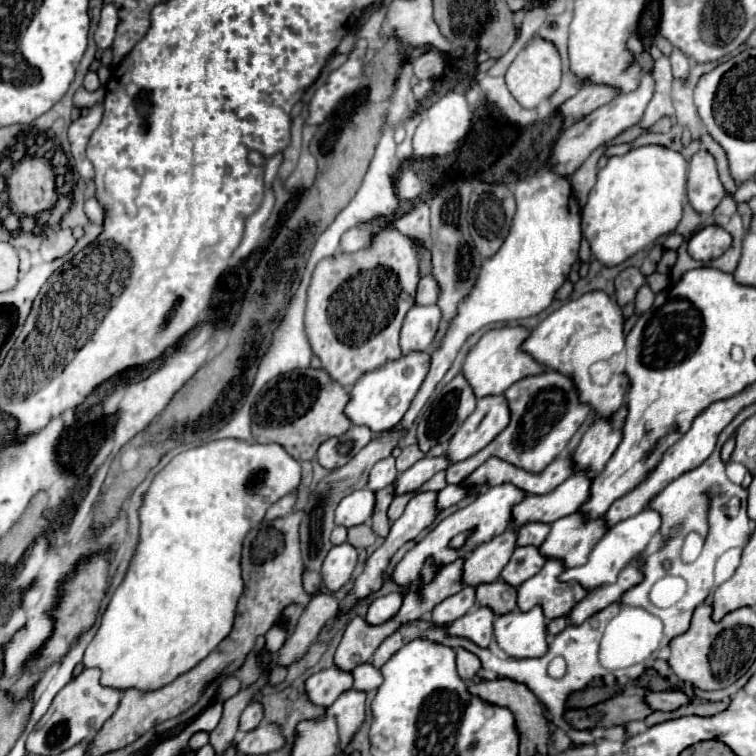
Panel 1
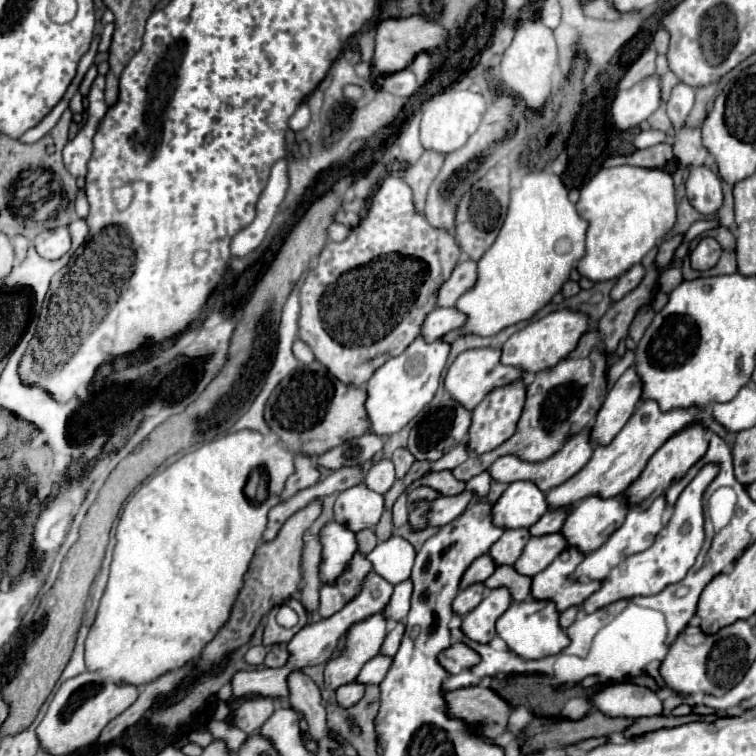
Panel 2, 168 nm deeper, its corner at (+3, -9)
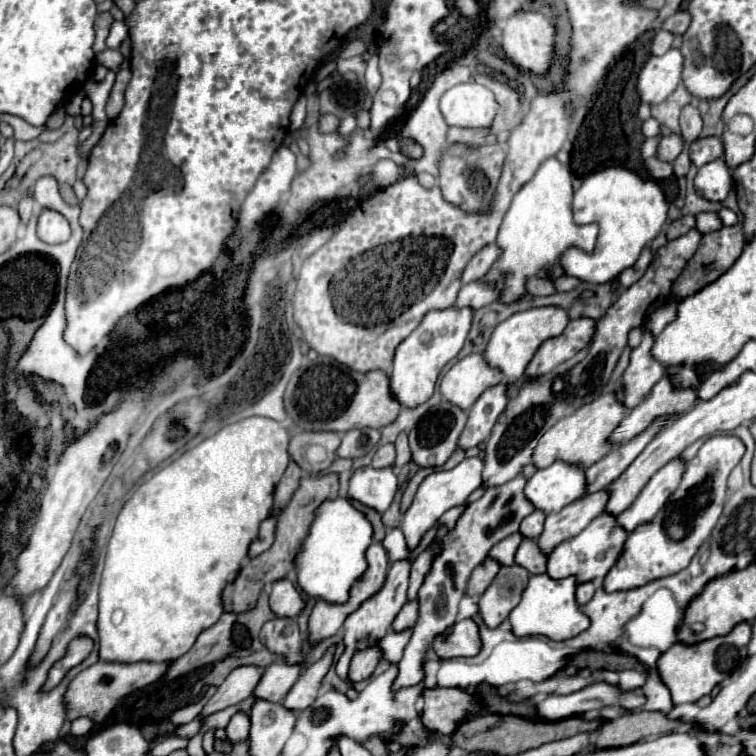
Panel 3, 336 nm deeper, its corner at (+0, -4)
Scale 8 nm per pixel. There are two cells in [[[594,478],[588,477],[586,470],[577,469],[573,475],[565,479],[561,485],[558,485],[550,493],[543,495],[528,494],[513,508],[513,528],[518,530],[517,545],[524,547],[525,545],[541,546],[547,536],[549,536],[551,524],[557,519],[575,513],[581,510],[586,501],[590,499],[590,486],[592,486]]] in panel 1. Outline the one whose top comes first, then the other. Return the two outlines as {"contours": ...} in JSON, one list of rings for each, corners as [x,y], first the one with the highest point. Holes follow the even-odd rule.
{"contours":[[[[577,469],[550,493],[528,494],[513,508],[513,528],[520,529],[525,523],[540,521],[549,525],[557,519],[581,510],[590,499],[590,486],[594,478],[588,477],[586,470]]],[[[533,521],[525,523],[518,529],[517,545],[524,547],[525,545],[541,546],[547,536],[549,536],[551,525]]]]}

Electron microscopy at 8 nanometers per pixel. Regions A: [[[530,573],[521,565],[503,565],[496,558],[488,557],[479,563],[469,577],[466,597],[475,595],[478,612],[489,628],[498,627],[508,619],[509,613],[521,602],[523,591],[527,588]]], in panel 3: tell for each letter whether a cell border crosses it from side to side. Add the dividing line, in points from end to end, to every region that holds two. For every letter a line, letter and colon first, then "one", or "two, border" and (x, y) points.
A: two, border (501, 566), (484, 591), (476, 597)

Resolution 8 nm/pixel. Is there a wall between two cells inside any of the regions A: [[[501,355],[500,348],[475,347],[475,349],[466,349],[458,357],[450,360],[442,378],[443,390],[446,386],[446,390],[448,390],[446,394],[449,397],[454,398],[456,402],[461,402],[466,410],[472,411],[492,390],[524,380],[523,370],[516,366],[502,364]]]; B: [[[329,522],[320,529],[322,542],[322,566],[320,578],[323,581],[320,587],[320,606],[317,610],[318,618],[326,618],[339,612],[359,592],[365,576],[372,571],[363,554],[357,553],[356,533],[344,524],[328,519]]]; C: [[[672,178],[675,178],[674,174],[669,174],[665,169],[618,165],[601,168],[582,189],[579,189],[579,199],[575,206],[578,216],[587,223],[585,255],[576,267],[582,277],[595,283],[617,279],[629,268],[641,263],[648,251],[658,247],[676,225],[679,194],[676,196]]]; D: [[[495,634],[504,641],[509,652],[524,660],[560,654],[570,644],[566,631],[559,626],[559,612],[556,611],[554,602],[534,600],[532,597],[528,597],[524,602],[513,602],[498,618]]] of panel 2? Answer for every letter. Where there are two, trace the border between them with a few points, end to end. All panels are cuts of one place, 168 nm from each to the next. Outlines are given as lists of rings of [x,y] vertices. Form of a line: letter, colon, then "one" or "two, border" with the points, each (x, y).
A: one
B: two, border (356, 553), (332, 581), (323, 583)
C: one
D: one

